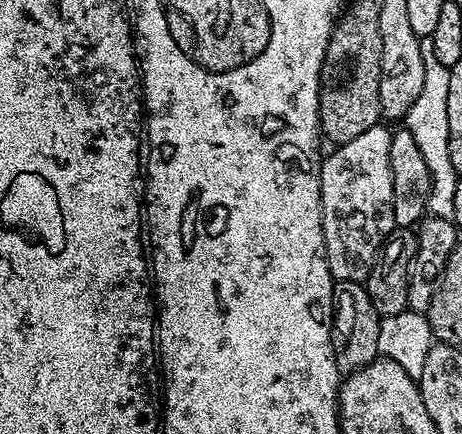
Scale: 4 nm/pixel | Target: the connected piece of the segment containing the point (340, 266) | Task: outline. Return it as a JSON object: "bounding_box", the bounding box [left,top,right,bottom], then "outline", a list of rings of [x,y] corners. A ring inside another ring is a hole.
{"bounding_box":[321,123,396,282],"outline":[[[382,123],[369,126],[364,135],[356,135],[356,139],[348,139],[348,143],[331,148],[331,153],[327,157],[325,154],[321,162],[322,230],[326,236],[326,262],[335,282],[365,282],[382,242],[396,229],[392,211],[392,167],[388,159],[391,130],[385,127]],[[360,209],[364,215],[358,215]],[[362,237],[366,241],[359,246],[358,240]]]}

